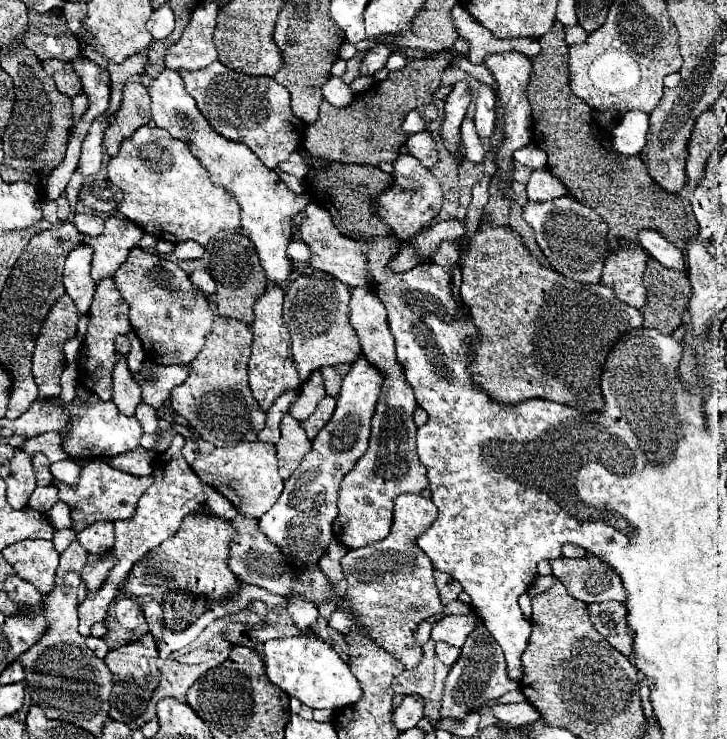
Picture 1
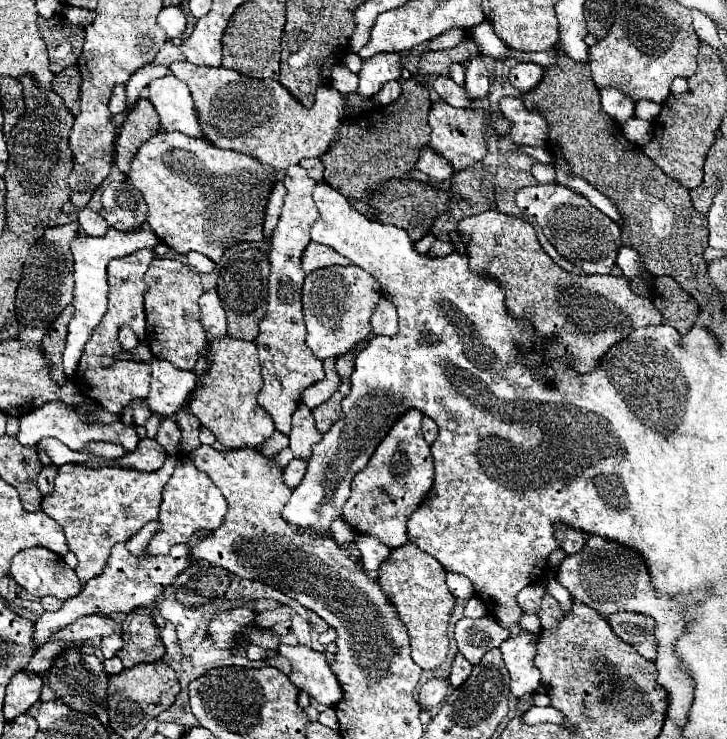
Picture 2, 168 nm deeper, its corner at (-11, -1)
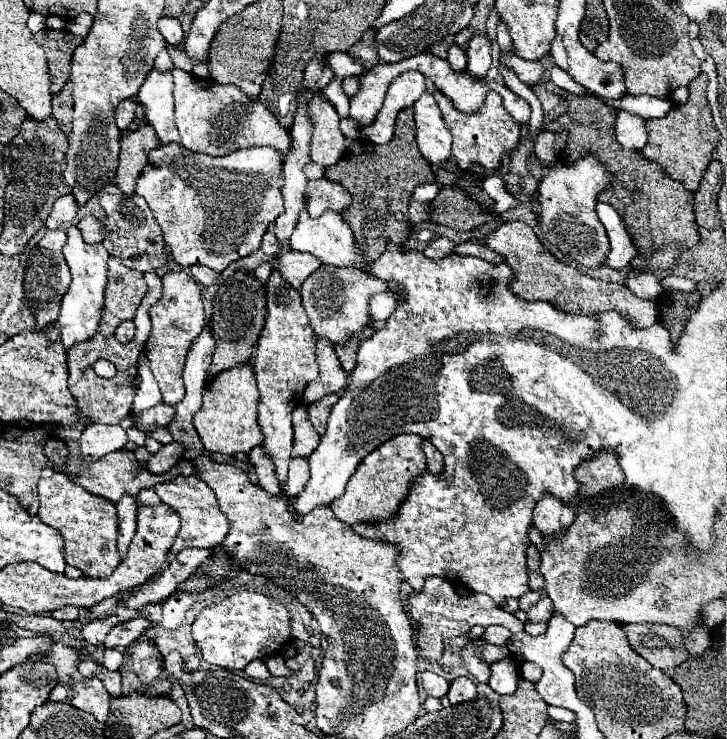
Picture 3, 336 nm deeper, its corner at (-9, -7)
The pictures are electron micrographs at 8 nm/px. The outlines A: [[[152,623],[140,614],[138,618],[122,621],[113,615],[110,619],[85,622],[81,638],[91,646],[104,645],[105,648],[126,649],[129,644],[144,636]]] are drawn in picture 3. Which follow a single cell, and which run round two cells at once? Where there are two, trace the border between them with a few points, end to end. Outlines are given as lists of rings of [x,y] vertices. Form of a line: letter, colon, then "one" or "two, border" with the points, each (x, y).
A: two, border (122, 621), (118, 622), (105, 635), (104, 644)

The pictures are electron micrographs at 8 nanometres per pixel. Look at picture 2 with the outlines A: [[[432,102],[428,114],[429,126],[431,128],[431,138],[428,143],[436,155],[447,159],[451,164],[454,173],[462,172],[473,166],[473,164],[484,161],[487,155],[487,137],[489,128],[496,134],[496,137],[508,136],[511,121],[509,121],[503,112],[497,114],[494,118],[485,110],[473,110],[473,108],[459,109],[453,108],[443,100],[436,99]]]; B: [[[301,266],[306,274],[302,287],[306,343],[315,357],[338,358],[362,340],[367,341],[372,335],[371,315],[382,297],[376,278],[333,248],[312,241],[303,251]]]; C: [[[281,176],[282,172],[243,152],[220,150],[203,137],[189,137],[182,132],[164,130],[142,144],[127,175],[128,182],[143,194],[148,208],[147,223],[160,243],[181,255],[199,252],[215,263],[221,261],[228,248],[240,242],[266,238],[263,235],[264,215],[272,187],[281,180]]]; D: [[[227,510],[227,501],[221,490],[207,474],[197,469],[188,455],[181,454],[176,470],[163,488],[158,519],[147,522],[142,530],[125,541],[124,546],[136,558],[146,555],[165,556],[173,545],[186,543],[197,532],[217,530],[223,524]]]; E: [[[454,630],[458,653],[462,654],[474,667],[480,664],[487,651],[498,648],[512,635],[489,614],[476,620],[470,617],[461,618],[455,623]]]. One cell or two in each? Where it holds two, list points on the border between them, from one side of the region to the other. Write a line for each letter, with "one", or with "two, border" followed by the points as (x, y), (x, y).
A: one
B: two, border (351, 263), (319, 267), (306, 275)
C: one
D: two, border (158, 518), (160, 528), (147, 543), (146, 554)
E: one

